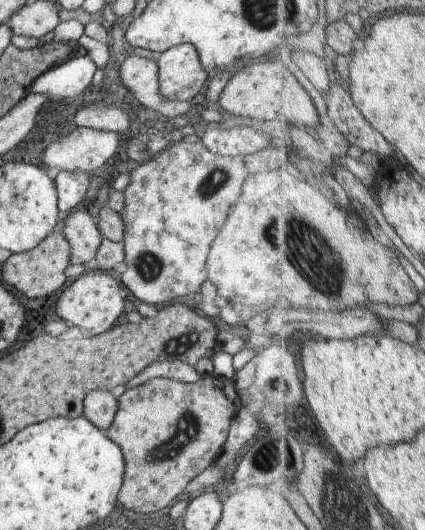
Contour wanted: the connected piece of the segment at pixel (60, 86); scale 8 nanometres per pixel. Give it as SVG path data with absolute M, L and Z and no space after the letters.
M87 55L71 58L42 72L31 83L29 91L48 97L49 100L69 101L87 89L95 69Z

